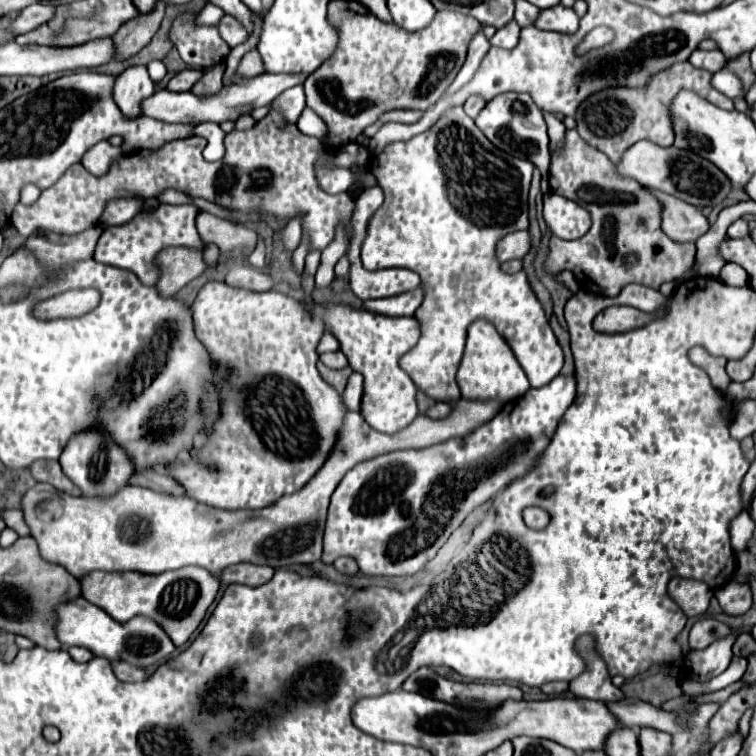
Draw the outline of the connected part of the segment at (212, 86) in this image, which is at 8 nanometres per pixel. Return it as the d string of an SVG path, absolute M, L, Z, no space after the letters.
M217 64L217 66L211 66L205 70L205 76L199 80L199 84L193 86L193 94L195 96L213 96L217 94L223 84L221 84L221 78L223 78L223 72L225 72L225 64Z

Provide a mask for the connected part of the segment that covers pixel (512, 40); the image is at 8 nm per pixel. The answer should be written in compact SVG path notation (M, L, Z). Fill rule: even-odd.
M515 20L507 22L503 28L495 32L495 36L489 42L499 48L513 48L519 42L519 24Z

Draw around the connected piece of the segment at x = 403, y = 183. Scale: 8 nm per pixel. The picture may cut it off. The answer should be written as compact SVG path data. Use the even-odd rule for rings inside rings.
M457 106L449 108L431 130L413 136L407 142L389 144L379 156L373 158L371 172L385 192L385 202L367 224L367 236L361 244L363 268L411 268L425 284L425 300L415 312L415 318L421 322L421 338L417 346L401 358L401 366L411 376L415 386L433 400L457 400L461 396L455 374L463 356L467 326L477 318L487 318L499 330L525 370L531 388L549 384L563 368L563 350L557 344L557 338L527 282L525 272L509 276L501 272L495 258L495 244L505 234L529 228L527 192L531 182L531 162L513 158L505 152L499 156L499 148L485 140L485 134L463 112L463 108ZM481 172L483 200L471 200L469 194L471 190L477 190Z

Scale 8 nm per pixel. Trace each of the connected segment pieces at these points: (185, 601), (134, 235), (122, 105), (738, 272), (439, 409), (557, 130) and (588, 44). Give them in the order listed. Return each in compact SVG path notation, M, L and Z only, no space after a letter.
M183 566L179 570L163 574L139 574L139 572L101 572L95 570L87 574L81 582L81 596L91 604L103 608L109 616L119 622L131 620L131 616L143 614L153 618L173 640L175 646L181 646L197 630L205 618L207 608L217 596L219 580L211 572L199 566Z
M159 204L153 212L139 212L131 222L123 226L111 226L105 228L97 248L95 248L95 260L107 266L119 266L125 270L131 270L137 274L137 278L145 285L155 285L159 270L155 266L155 254L167 246L187 246L187 248L197 248L205 250L205 242L201 242L197 228L195 228L195 218L199 214L199 208L193 204L185 206L171 206L171 204Z
M131 66L119 76L115 76L115 84L113 84L115 104L129 118L139 116L141 100L151 96L153 92L155 92L155 84L147 74L147 66Z
M725 264L719 272L719 280L729 286L747 286L747 272L739 264Z
M435 402L431 408L427 408L427 416L429 418L445 418L447 414L449 414L449 404L445 404L445 402Z
M543 112L543 116L545 116L545 122L547 122L547 128L549 128L549 138L551 138L551 144L549 144L549 148L551 150L555 150L561 142L563 142L563 134L565 134L565 126L563 126L563 122L561 120L557 120L553 114L549 114L549 112Z
M599 26L599 28L593 28L585 38L583 38L583 42L579 42L577 44L577 48L575 48L575 52L581 56L581 54L585 54L585 52L589 52L589 50L595 50L595 48L603 48L605 44L609 44L611 40L613 40L613 30L611 28L605 28L605 26Z

